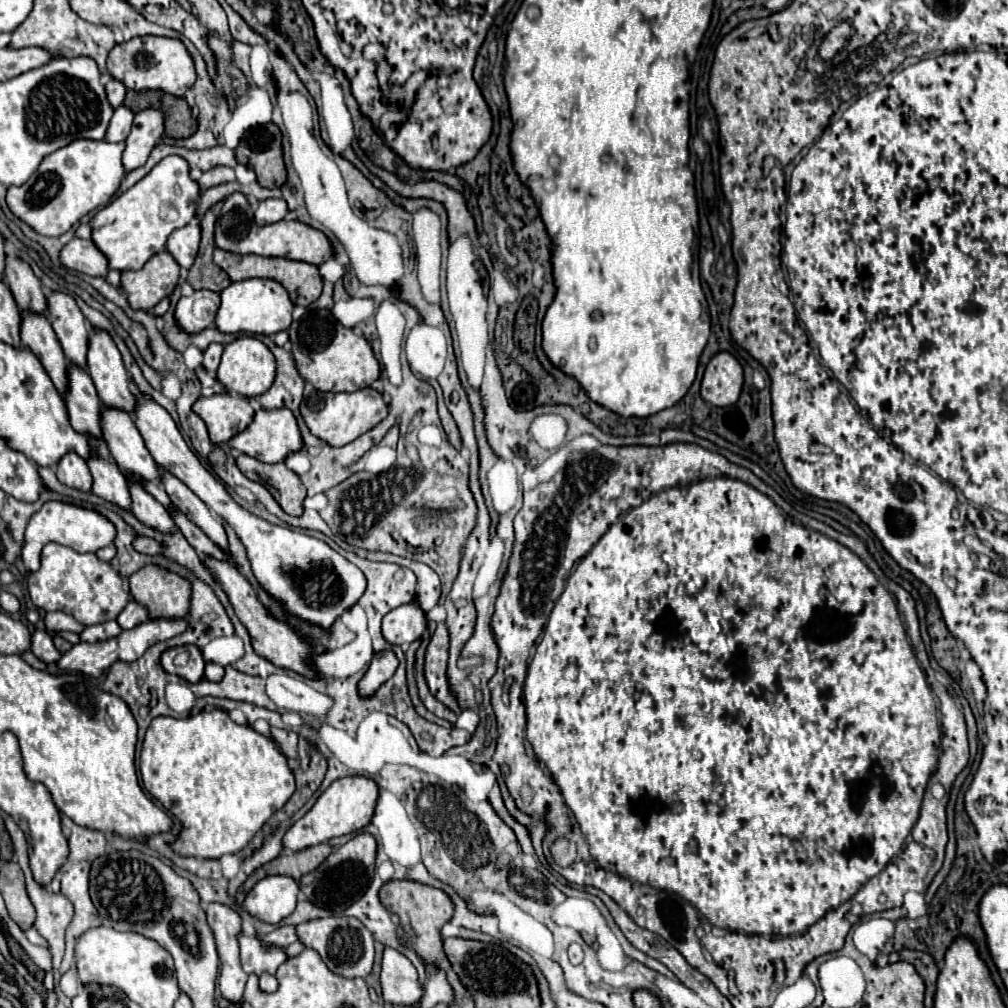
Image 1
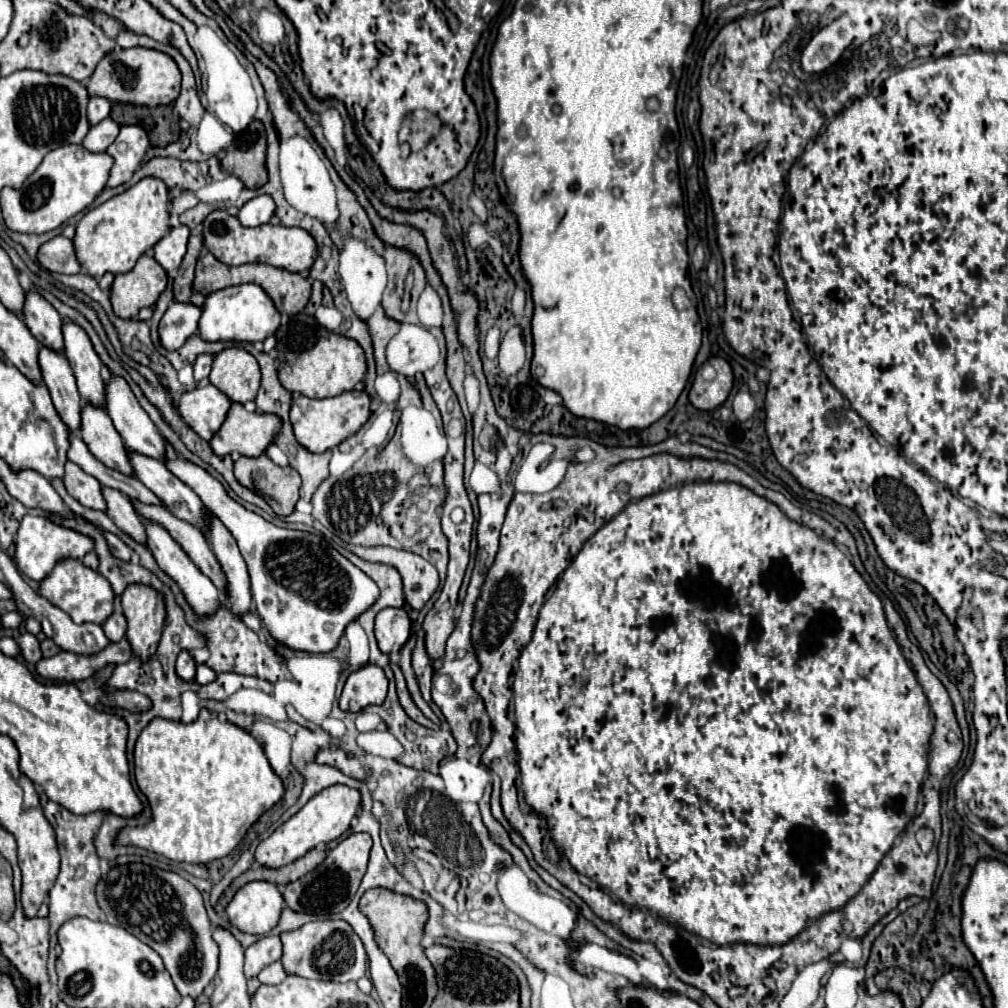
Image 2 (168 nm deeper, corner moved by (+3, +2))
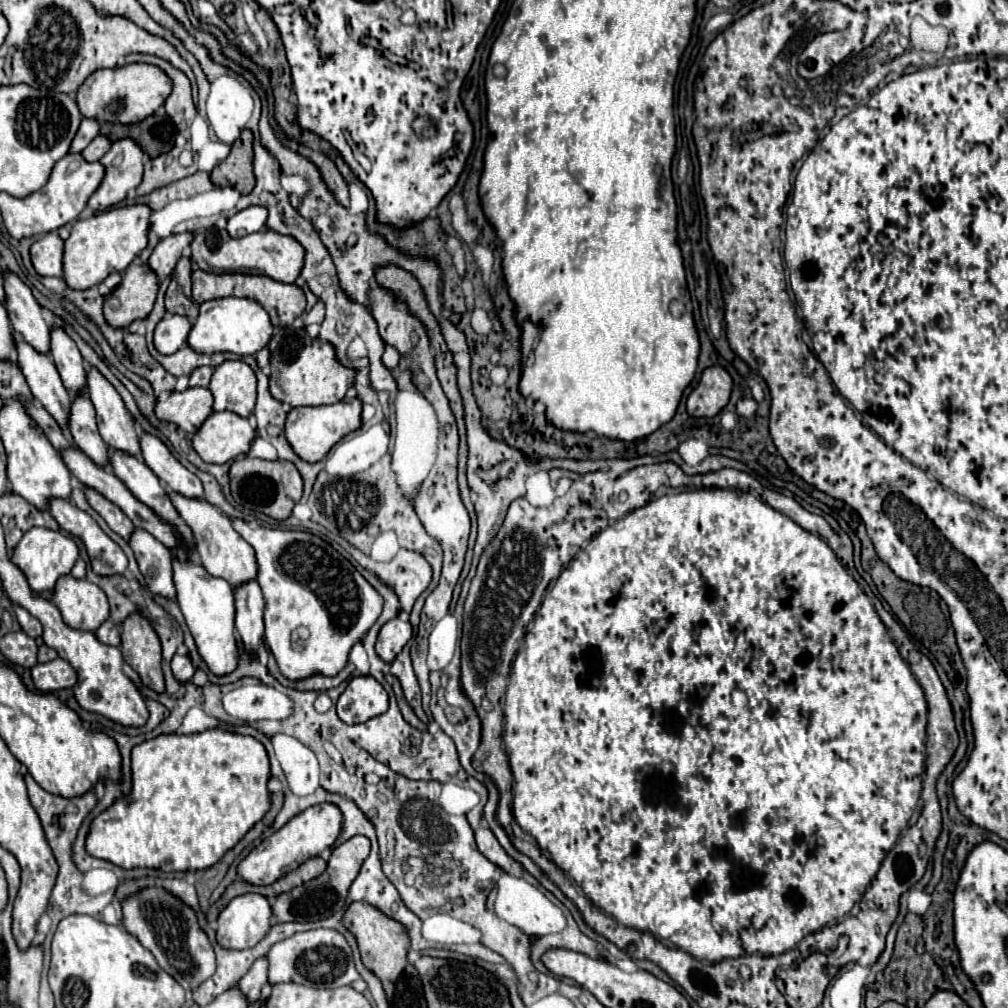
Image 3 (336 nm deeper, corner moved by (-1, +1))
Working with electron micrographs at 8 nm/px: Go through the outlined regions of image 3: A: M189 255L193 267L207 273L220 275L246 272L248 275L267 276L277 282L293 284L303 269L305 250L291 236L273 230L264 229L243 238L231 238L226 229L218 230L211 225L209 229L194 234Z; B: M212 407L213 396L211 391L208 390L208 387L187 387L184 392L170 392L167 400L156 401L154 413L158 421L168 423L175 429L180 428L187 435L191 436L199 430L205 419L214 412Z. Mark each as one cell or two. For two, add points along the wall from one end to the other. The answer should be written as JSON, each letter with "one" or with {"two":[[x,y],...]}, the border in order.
{"A":"one","B":"one"}

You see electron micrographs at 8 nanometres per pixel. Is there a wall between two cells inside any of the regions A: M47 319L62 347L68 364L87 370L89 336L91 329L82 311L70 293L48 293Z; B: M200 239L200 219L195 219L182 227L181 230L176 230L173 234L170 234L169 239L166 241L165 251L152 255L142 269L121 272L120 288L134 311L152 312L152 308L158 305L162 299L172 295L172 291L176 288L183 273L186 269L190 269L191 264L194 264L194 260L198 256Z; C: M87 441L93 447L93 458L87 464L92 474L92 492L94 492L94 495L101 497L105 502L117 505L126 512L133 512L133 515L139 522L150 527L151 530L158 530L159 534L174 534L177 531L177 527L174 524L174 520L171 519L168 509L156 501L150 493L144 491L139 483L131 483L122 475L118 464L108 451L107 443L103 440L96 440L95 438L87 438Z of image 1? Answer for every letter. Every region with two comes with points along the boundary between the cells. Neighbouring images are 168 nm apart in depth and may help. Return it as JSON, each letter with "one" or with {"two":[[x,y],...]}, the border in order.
{"A":"one","B":{"two":[[165,249],[174,259],[182,273]]},"C":{"two":[[129,482],[130,497],[131,511]]}}

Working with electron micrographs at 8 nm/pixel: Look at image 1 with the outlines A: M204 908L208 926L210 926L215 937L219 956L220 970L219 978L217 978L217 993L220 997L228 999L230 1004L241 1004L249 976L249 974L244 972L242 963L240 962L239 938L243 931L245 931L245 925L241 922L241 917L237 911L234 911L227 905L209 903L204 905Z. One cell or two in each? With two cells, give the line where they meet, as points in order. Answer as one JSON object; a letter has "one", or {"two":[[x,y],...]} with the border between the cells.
{"A":"one"}

